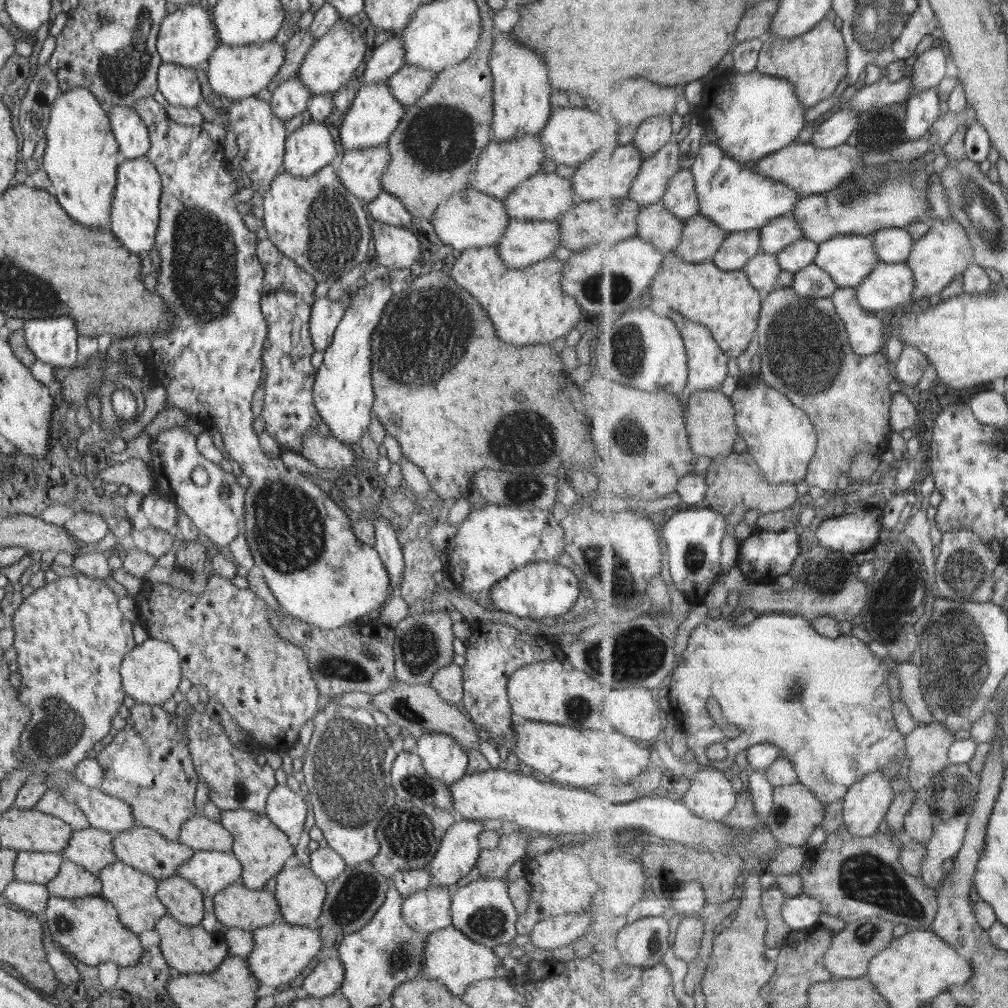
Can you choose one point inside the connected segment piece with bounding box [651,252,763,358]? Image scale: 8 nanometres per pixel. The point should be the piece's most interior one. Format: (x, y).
(728, 302)

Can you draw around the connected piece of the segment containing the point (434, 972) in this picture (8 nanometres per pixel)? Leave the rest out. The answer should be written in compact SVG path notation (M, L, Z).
M453 925L427 935L424 945L424 963L422 973L428 979L438 980L444 984L453 995L462 996L470 984L484 979L502 977L510 979L516 972L504 967L494 950L484 944L470 940L468 936L456 930Z

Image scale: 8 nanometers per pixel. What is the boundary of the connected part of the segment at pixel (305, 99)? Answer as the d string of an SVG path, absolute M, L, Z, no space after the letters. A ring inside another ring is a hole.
M296 76L286 80L272 91L269 104L275 118L290 121L307 110L311 96L311 92L302 85L299 77Z

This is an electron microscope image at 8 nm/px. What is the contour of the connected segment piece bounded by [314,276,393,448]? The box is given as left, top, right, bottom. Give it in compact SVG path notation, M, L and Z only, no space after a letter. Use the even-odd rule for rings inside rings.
M369 277L369 282L356 293L354 299L345 310L342 320L336 327L330 347L324 352L324 359L315 374L314 381L314 404L318 414L324 420L324 424L330 428L330 434L340 440L346 446L354 446L360 438L368 432L370 420L372 420L374 393L372 384L372 360L371 342L372 331L382 318L382 311L393 297L392 289L389 286L390 280L387 278Z

